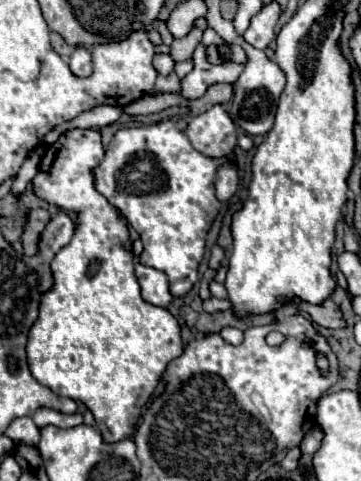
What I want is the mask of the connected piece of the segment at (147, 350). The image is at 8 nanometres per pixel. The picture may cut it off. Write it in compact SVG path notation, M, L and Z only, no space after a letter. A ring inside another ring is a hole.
M75 129L75 131L69 131L69 133L63 133L59 137L57 143L53 143L49 147L49 151L43 155L41 163L39 163L39 173L33 177L33 193L47 201L49 205L57 207L57 209L63 209L63 211L69 211L75 215L75 233L73 233L73 239L69 245L65 245L51 261L51 273L53 273L53 287L47 291L47 293L41 293L41 303L39 303L39 317L37 321L33 323L33 327L29 329L29 339L27 339L27 361L29 361L29 369L31 369L31 375L45 387L49 387L53 393L57 395L63 395L63 397L71 397L75 401L83 401L89 411L93 413L101 433L103 433L103 439L113 443L113 441L121 441L121 439L127 439L133 435L135 427L137 427L137 421L139 421L139 415L137 415L137 409L143 407L151 393L155 391L165 367L169 361L173 361L177 355L181 355L183 351L183 343L181 343L181 335L179 335L179 323L177 319L163 307L155 307L151 303L147 303L143 297L141 297L141 289L139 289L139 283L135 279L135 269L133 269L133 253L125 249L125 241L129 239L129 225L127 225L127 219L121 215L121 211L117 207L113 207L101 193L97 193L97 189L93 187L93 179L91 179L91 169L95 165L99 165L105 157L105 149L103 149L103 143L101 143L101 133L97 129Z

